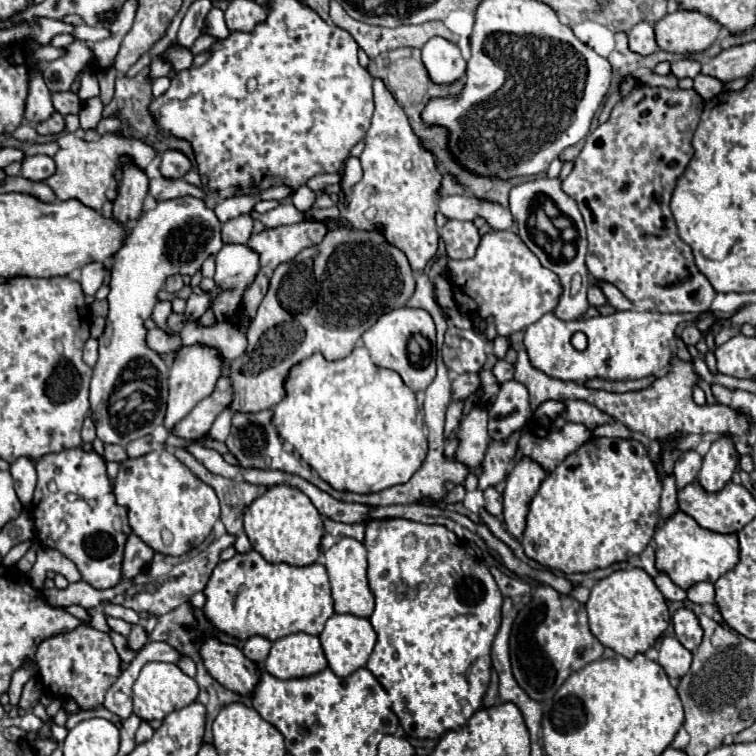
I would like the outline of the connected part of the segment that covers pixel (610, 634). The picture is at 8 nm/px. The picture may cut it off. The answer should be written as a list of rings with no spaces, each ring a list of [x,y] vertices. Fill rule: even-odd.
[[[642,569],[616,571],[610,577],[598,581],[592,587],[586,611],[592,635],[604,647],[614,649],[618,655],[624,655],[628,659],[638,653],[646,653],[650,647],[654,647],[656,639],[664,635],[670,623],[666,599],[654,585],[654,579],[648,577]]]

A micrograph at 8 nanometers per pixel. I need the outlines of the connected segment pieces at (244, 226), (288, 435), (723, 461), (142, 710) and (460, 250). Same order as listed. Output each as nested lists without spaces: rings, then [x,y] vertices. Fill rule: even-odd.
[[[240,215],[236,219],[230,219],[222,225],[222,241],[226,245],[234,243],[234,245],[244,245],[250,239],[252,233],[252,225],[254,219],[252,215]]]
[[[356,347],[348,357],[338,361],[326,361],[322,353],[314,353],[314,357],[290,369],[284,389],[286,397],[272,409],[274,429],[334,489],[376,493],[410,481],[418,465],[422,465],[422,457],[426,457],[426,433],[416,395],[398,373],[376,367],[366,347]]]
[[[722,437],[712,443],[710,451],[704,455],[702,469],[698,475],[698,483],[708,493],[718,493],[726,481],[730,481],[738,463],[738,453],[730,437]]]
[[[146,663],[132,687],[134,691],[134,715],[138,715],[144,721],[152,721],[152,719],[164,719],[166,715],[170,715],[172,711],[178,711],[190,703],[196,701],[198,697],[198,685],[192,677],[184,675],[178,665],[174,663]]]
[[[448,221],[440,229],[440,237],[446,243],[446,251],[450,259],[470,259],[478,251],[480,231],[470,221]]]

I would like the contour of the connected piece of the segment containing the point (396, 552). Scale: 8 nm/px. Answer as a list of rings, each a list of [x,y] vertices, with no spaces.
[[[406,519],[368,521],[364,545],[368,549],[368,583],[376,597],[370,623],[378,633],[366,669],[388,691],[392,711],[406,737],[440,739],[450,729],[464,727],[482,707],[490,683],[490,651],[500,625],[502,593],[474,549],[442,525],[424,525]]]

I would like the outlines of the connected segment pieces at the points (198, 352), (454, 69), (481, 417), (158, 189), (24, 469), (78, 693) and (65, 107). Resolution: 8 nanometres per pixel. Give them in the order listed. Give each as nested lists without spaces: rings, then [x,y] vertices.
[[[208,345],[180,347],[170,367],[170,379],[168,379],[170,395],[168,395],[168,411],[164,419],[166,429],[172,429],[182,417],[186,417],[194,409],[194,405],[198,405],[198,401],[206,399],[214,391],[218,377],[222,377],[222,365],[224,365],[224,357],[216,347],[208,347]]]
[[[432,37],[422,47],[422,61],[436,85],[450,85],[466,77],[466,61],[462,59],[458,45],[442,37]]]
[[[476,405],[472,413],[466,415],[460,423],[460,431],[458,431],[460,447],[454,457],[470,469],[478,467],[484,459],[484,451],[490,441],[486,425],[488,425],[488,413],[484,405]]]
[[[158,177],[158,179],[152,179],[150,181],[150,195],[156,199],[156,201],[168,201],[168,199],[174,199],[174,197],[186,197],[186,195],[192,195],[192,197],[204,197],[204,191],[186,183],[184,179],[164,179],[164,177]]]
[[[20,457],[18,461],[14,461],[10,465],[10,473],[14,477],[14,487],[16,487],[18,499],[22,501],[24,507],[28,507],[32,503],[32,495],[34,495],[34,487],[36,487],[34,461]]]
[[[78,627],[70,633],[50,637],[42,641],[36,651],[36,665],[42,677],[42,685],[48,693],[60,697],[72,697],[82,709],[94,709],[102,705],[106,691],[114,685],[120,675],[120,657],[106,633],[92,627]]]
[[[66,91],[66,93],[52,93],[52,103],[54,103],[54,109],[58,113],[62,113],[64,117],[66,115],[78,115],[80,109],[82,109],[82,101],[76,93],[72,91]]]

